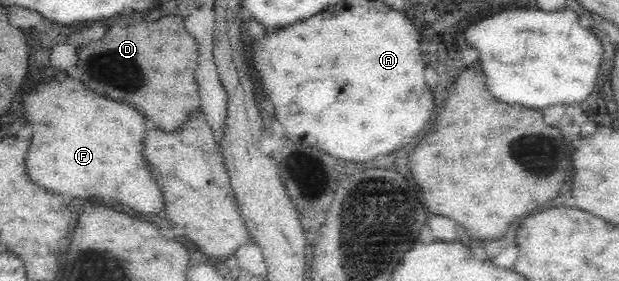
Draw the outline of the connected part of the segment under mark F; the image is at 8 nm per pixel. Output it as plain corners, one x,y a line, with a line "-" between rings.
65,76
63,80
33,84
21,96
21,108
25,122
31,126
25,156
31,182
55,194
113,198
137,208
143,202
143,210
137,212
163,208
163,196
141,156
145,120
133,106
101,96
83,82

